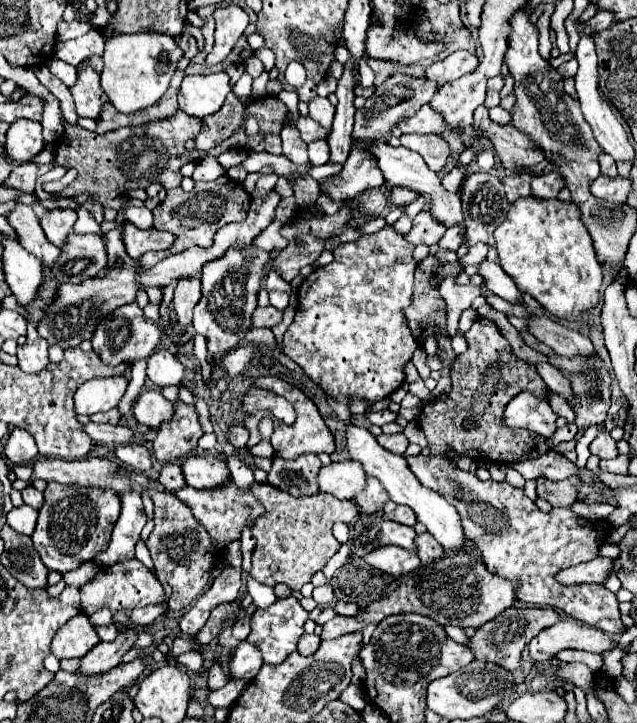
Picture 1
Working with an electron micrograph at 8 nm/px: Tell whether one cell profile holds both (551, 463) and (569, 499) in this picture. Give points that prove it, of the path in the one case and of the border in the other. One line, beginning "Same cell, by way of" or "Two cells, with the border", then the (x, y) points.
Two cells, with the border (536, 480), (539, 477), (546, 477), (550, 480), (564, 481), (571, 477), (577, 477)

